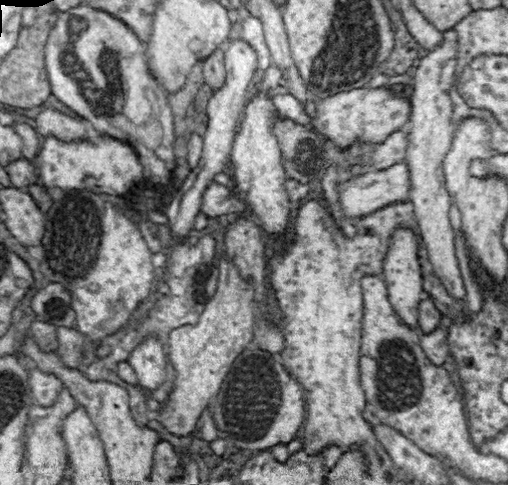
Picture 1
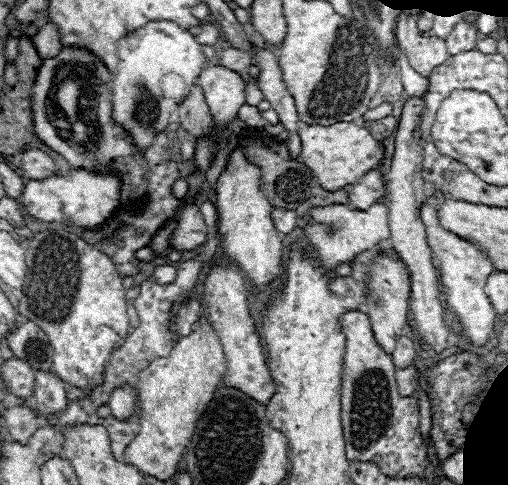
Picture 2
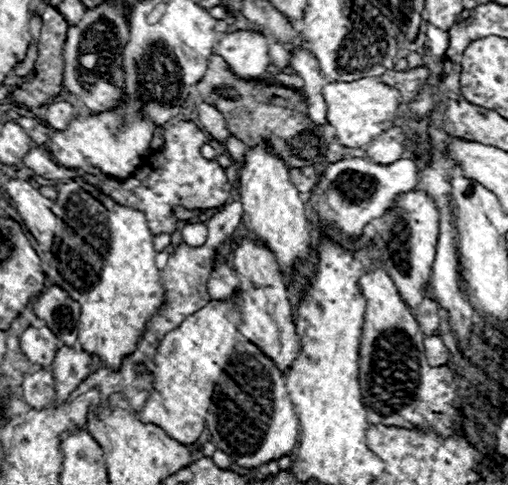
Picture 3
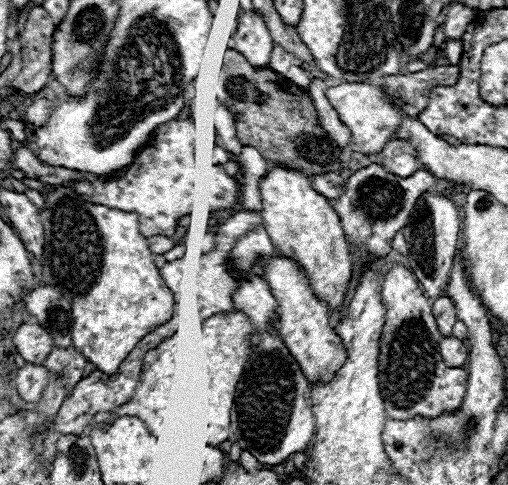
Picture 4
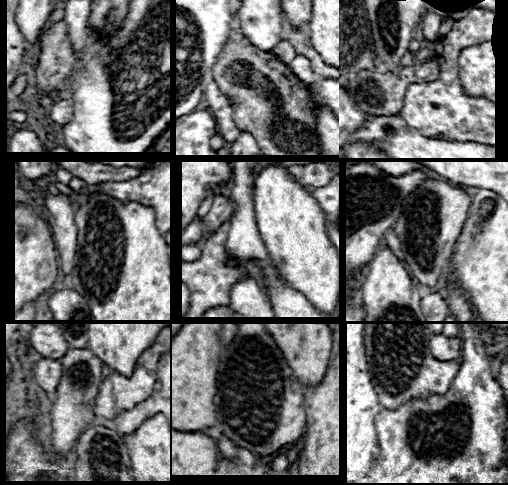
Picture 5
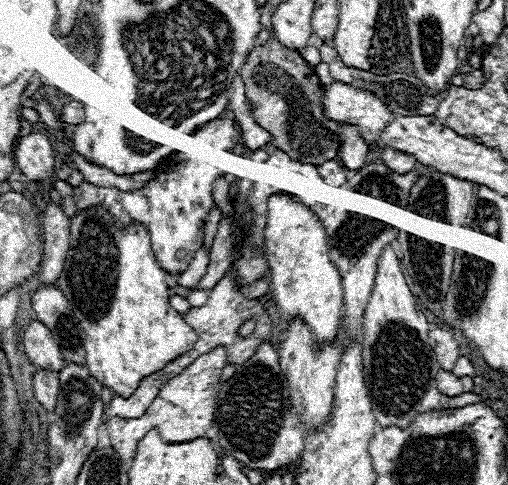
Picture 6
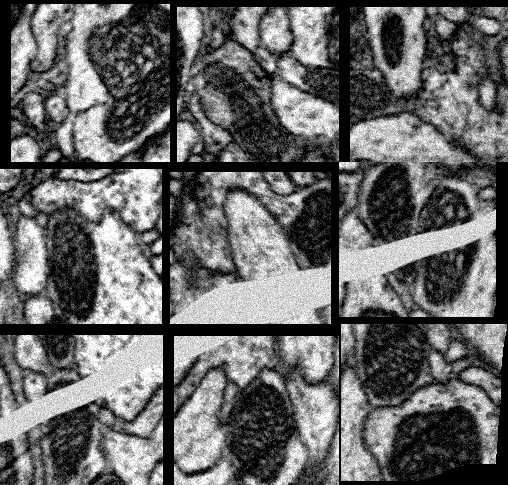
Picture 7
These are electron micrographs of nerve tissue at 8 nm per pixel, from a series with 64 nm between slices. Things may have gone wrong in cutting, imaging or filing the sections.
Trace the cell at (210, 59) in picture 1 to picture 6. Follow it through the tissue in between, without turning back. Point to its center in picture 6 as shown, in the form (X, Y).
(288, 99)

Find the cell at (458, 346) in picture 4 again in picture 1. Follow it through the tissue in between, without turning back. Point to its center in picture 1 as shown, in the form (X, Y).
(436, 346)

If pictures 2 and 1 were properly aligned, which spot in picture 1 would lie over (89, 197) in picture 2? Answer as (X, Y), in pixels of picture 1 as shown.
(113, 159)

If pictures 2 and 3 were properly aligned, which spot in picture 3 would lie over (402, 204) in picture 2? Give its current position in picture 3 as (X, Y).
(432, 154)

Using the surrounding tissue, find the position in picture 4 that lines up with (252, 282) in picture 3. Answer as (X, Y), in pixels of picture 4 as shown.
(280, 287)

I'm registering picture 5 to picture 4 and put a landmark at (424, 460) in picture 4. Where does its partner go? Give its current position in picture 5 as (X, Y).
(414, 449)

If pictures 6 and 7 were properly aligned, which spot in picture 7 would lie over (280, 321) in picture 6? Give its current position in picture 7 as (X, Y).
(277, 341)

